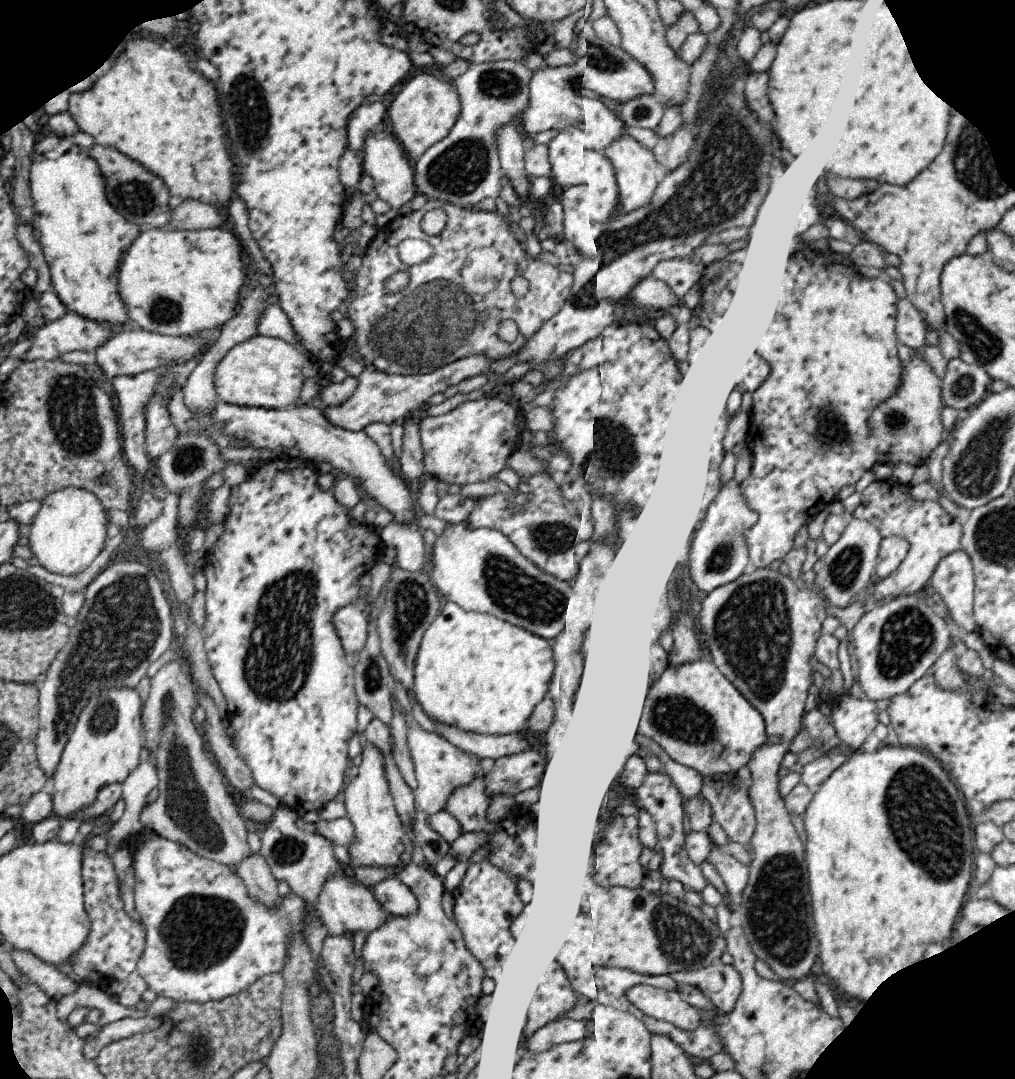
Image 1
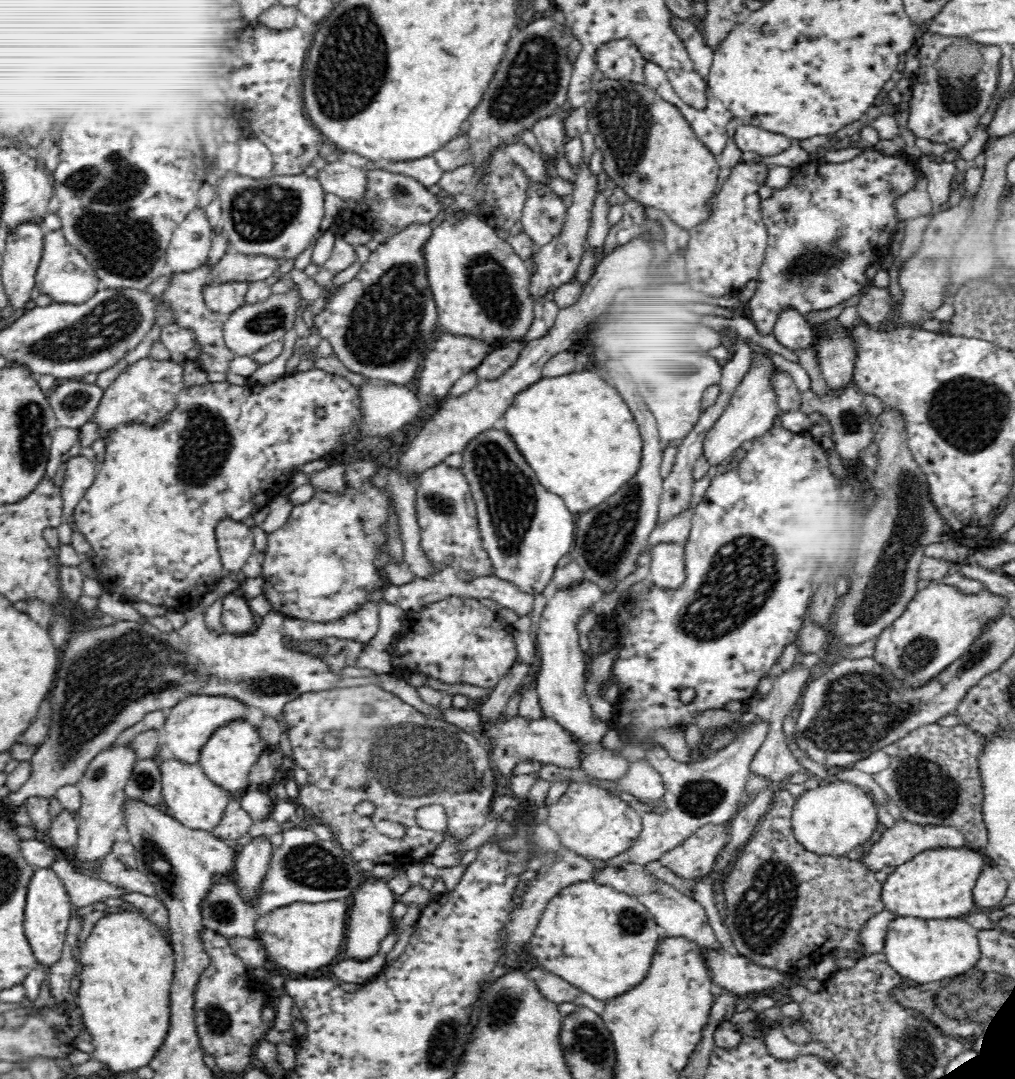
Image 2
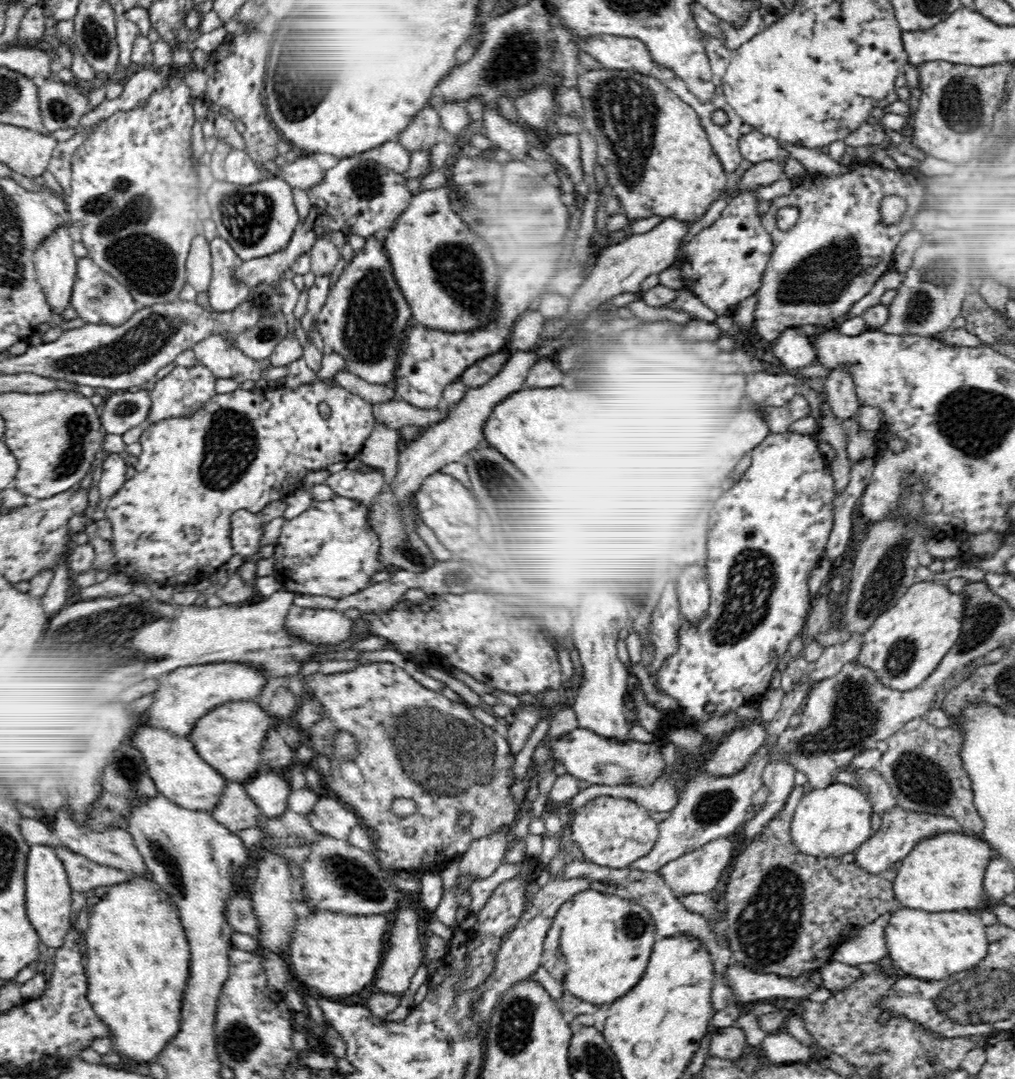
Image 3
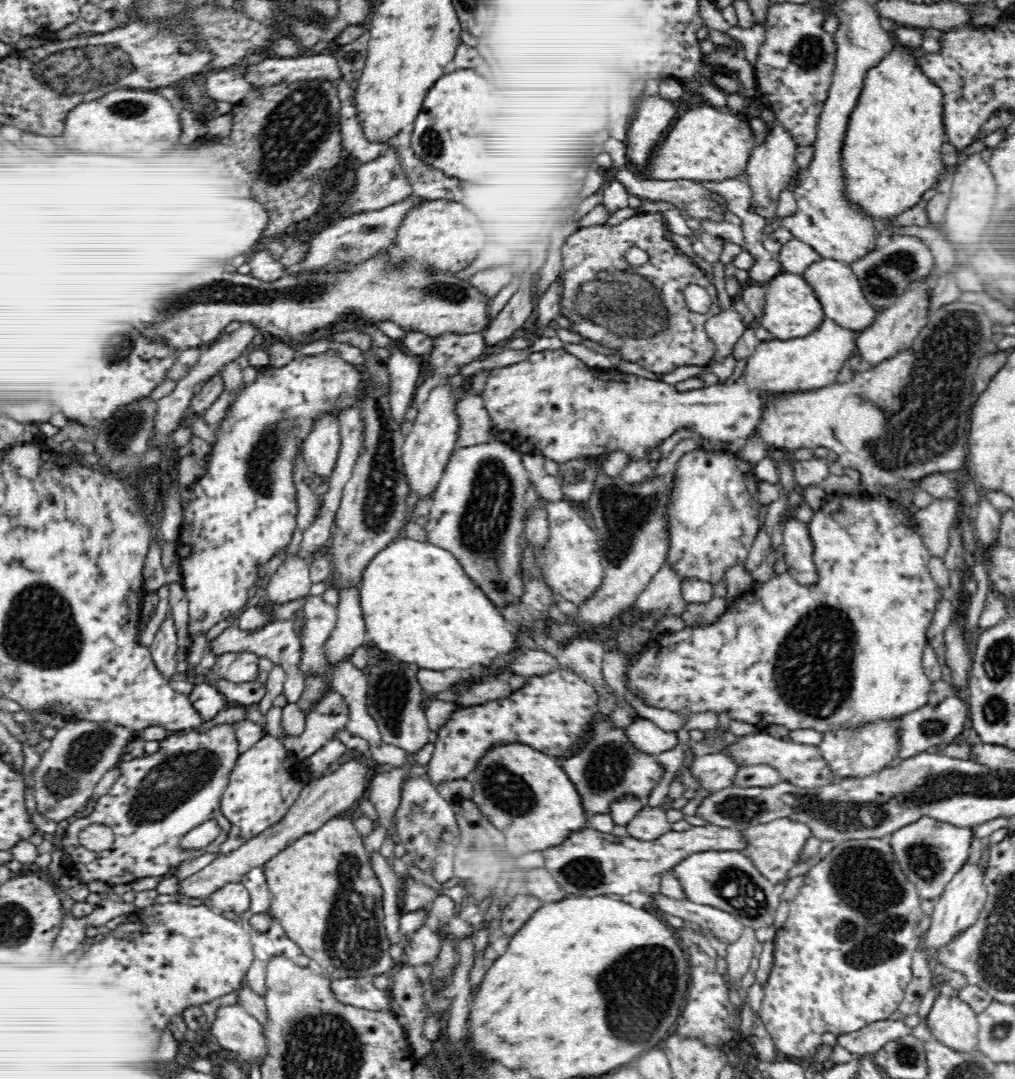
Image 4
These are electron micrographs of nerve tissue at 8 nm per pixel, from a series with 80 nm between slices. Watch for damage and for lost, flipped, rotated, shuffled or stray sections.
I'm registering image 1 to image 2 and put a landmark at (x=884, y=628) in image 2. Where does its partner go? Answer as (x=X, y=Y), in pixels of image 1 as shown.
(x=145, y=706)

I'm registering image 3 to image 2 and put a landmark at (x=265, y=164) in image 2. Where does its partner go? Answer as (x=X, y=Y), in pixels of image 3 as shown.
(x=244, y=171)

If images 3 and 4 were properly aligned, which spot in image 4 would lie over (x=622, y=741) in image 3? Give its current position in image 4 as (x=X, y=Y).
(x=433, y=326)

